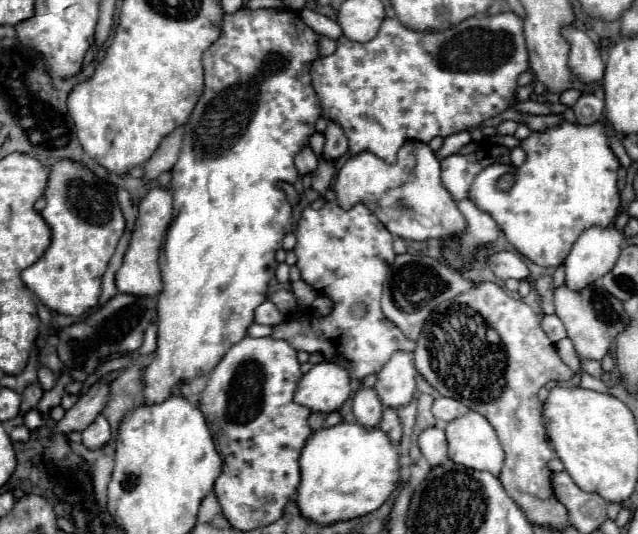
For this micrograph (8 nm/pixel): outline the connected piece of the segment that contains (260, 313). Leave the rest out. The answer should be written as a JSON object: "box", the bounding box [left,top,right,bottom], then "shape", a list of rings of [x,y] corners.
{"box":[255,301,285,327],"shape":[[[263,301],[263,303],[255,309],[255,323],[275,327],[275,325],[279,325],[283,319],[285,319],[285,315],[281,315],[281,311],[277,311],[277,307],[273,307],[273,303],[269,303],[269,301]]]}

